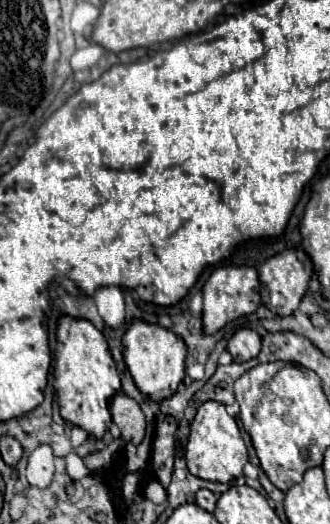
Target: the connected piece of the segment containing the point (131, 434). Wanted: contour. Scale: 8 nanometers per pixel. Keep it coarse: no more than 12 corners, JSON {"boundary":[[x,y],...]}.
{"boundary":[[119,391],[111,403],[121,437],[139,445],[145,415],[135,399]]}

